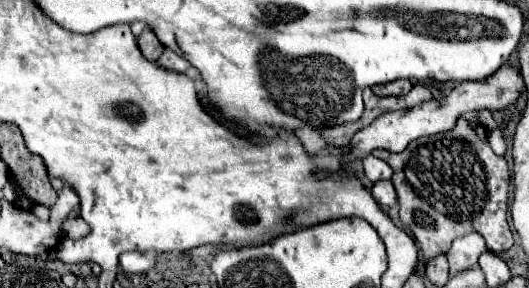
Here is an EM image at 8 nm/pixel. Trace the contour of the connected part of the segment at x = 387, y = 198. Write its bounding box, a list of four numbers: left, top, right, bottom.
[372,181,398,209]

